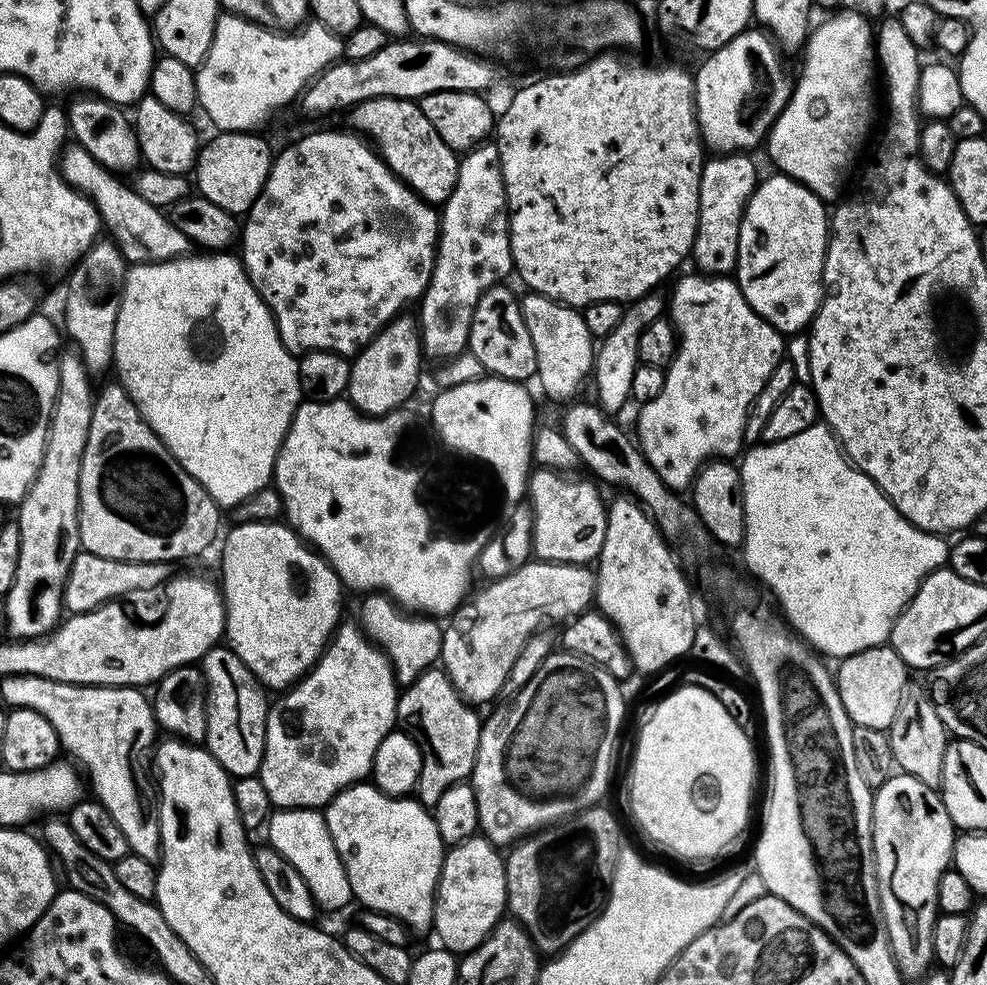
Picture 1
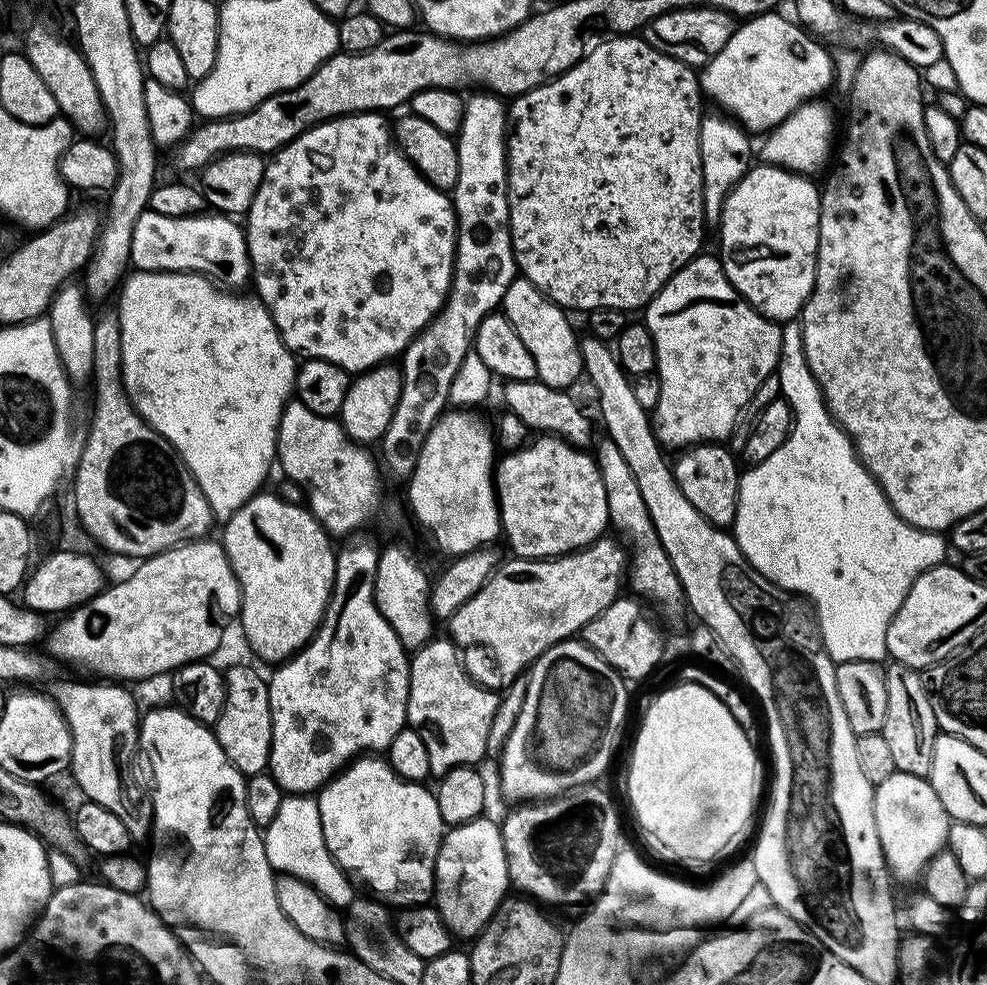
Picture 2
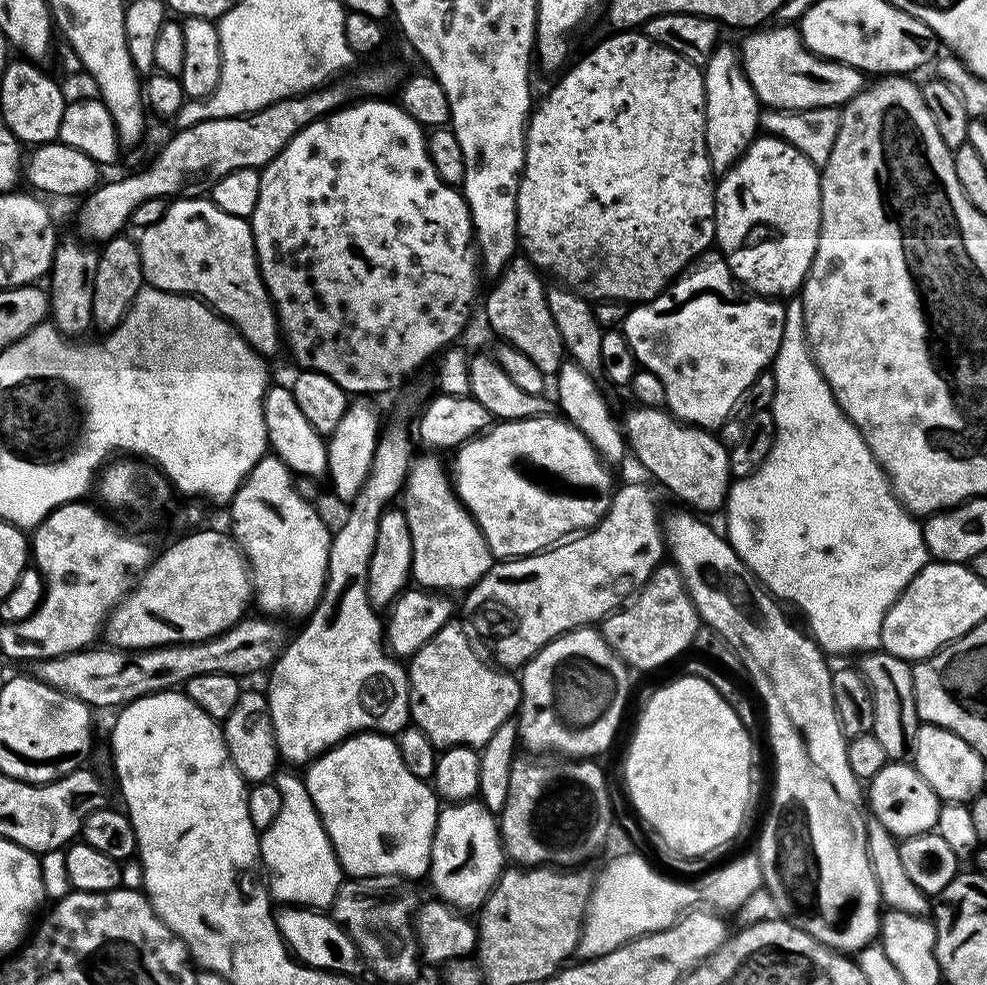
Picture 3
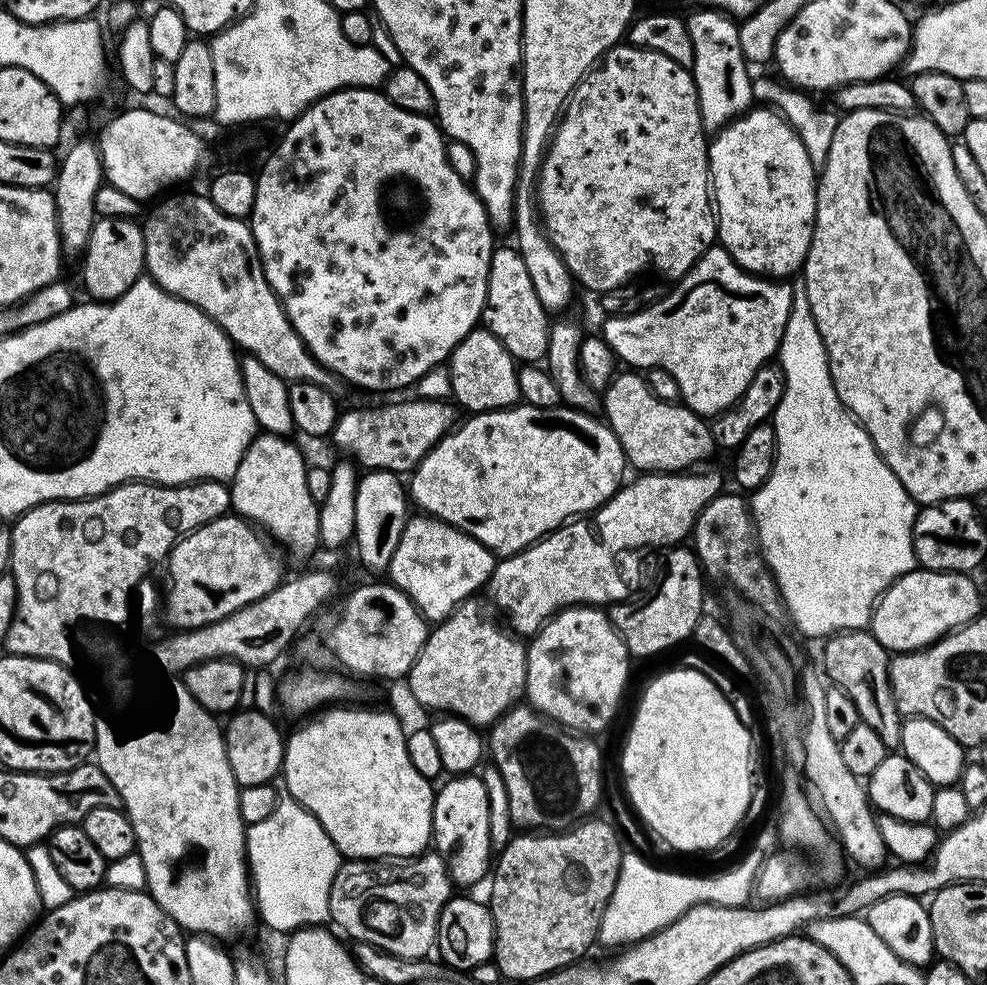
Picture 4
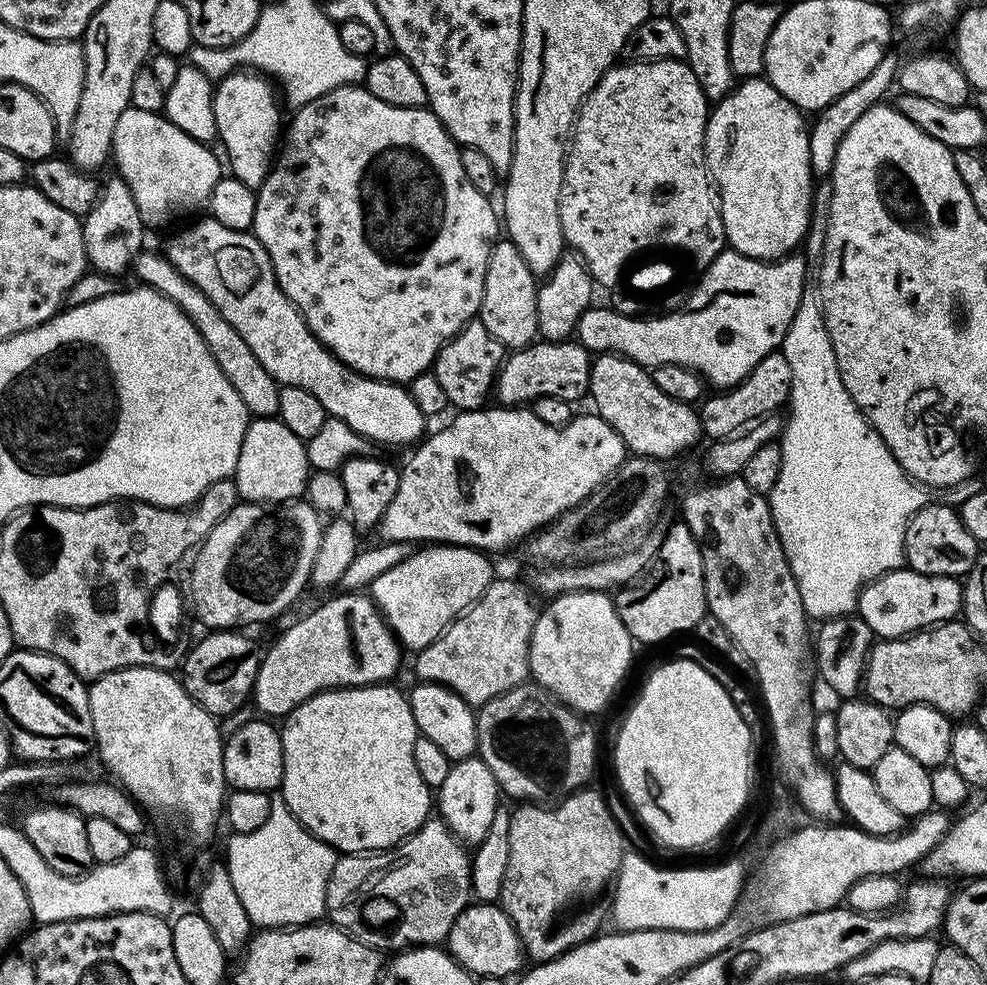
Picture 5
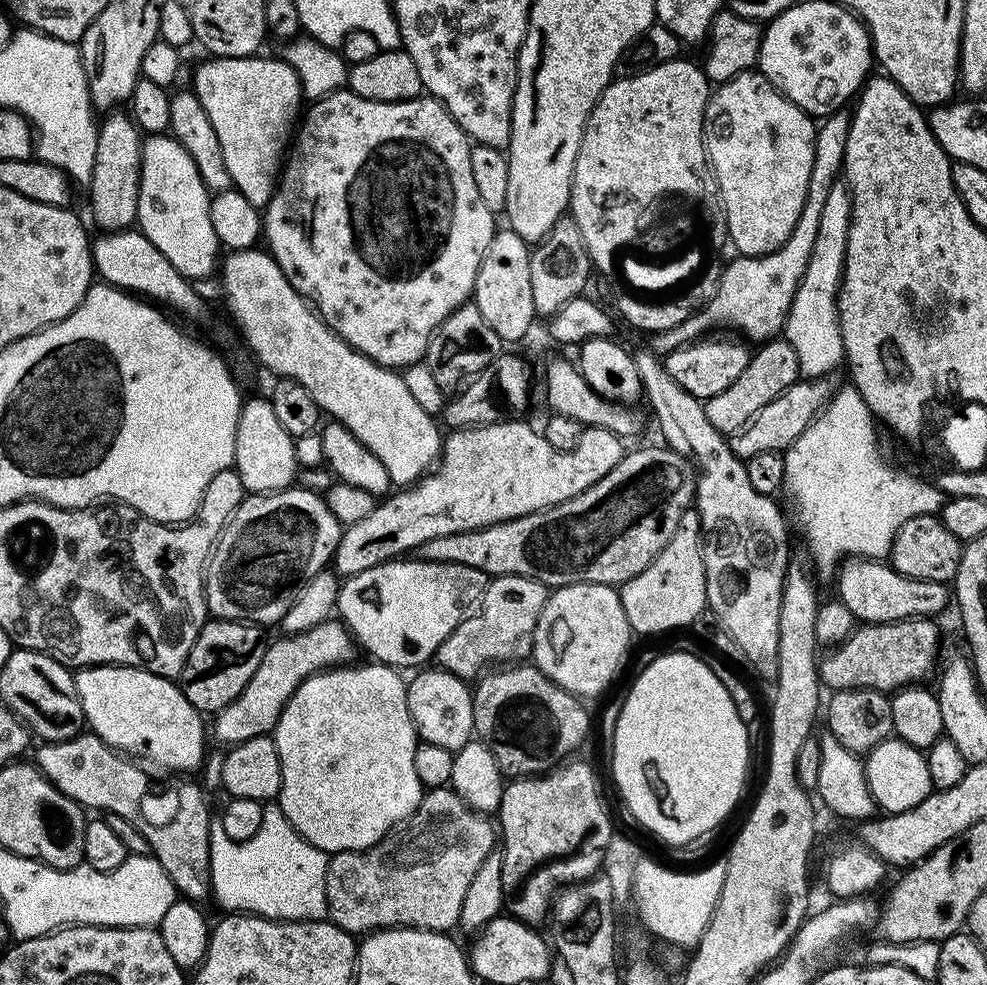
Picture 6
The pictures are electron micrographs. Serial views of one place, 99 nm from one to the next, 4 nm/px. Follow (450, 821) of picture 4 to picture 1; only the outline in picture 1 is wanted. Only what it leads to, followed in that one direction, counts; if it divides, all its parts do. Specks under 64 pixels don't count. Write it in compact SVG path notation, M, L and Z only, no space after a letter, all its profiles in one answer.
M483 834L471 836L460 844L453 844L445 851L440 881L436 884L436 913L432 919L434 936L440 939L437 940L439 947L447 948L449 952L457 954L472 952L496 929L497 924L505 919L508 891L504 869L505 857L502 852L500 856L500 852L501 849Z

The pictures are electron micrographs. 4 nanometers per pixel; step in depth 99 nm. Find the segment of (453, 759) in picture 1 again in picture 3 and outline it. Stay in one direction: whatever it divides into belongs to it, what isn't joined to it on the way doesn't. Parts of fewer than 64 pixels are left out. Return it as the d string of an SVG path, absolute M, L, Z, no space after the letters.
M449 622L407 661L408 710L415 727L421 728L438 750L484 747L502 726L517 715L522 684L511 671L493 666L472 649L463 623Z

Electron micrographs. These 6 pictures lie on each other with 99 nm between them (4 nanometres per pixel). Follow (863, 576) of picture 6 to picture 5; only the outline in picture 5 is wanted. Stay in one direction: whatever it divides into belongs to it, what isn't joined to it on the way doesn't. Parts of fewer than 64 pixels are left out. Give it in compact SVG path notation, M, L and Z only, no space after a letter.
M907 566L894 572L885 572L876 580L871 580L860 592L858 615L870 626L873 637L881 640L897 640L899 636L911 636L924 628L934 628L937 624L946 624L961 615L964 607L964 589L955 576L927 576L918 574Z

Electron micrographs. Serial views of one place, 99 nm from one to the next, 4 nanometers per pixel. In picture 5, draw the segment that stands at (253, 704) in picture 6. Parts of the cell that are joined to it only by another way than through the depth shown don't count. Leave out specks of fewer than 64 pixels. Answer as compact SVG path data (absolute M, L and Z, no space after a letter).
M340 594L344 596L336 596L333 600L328 600L325 604L320 604L317 606L313 612L308 612L305 614L301 620L296 620L272 645L269 646L268 652L263 653L262 659L260 661L260 669L256 675L256 685L252 687L251 699L256 700L257 713L263 714L268 718L276 718L272 716L280 716L279 718L287 717L289 712L294 711L294 709L299 706L302 702L309 700L311 696L316 696L319 692L327 692L329 690L335 690L338 688L351 688L353 686L367 686L369 684L383 684L385 682L391 681L391 676L395 674L400 668L400 652L402 653L402 645L395 636L392 635L392 629L388 627L387 620L384 619L380 614L380 609L372 603L371 599L364 594Z

